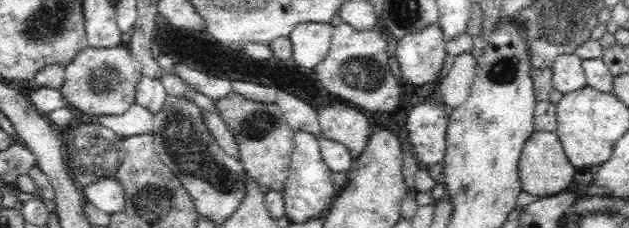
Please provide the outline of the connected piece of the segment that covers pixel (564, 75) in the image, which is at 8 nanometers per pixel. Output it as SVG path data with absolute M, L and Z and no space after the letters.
M575 54L560 55L552 67L552 88L561 95L581 91L587 87L583 61Z

